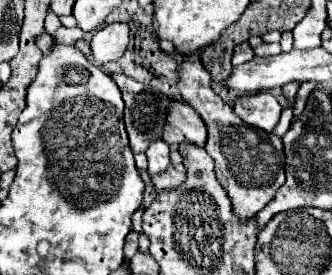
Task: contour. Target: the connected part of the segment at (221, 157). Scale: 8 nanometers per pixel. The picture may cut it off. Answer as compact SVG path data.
M199 55L185 57L181 63L181 75L179 75L179 91L183 99L203 117L209 137L207 137L207 153L215 161L215 173L217 179L221 179L221 185L227 189L233 211L239 219L249 219L255 213L259 213L279 191L279 187L285 183L285 151L283 151L283 139L275 133L259 131L257 127L249 127L243 123L231 105L227 105L211 87L211 75L205 71Z

